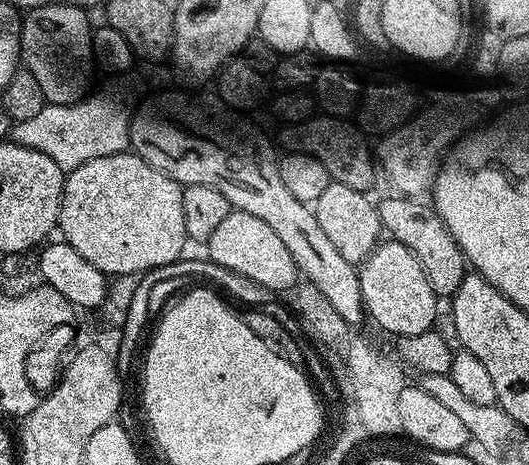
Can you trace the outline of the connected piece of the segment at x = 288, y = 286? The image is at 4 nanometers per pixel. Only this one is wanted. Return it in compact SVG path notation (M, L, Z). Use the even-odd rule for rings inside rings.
M230 210L223 222L211 233L207 244L208 258L221 267L265 286L272 293L278 291L292 292L299 283L299 272L295 265L295 257L283 245L283 241L267 221L259 221L259 217L251 217L246 211Z

